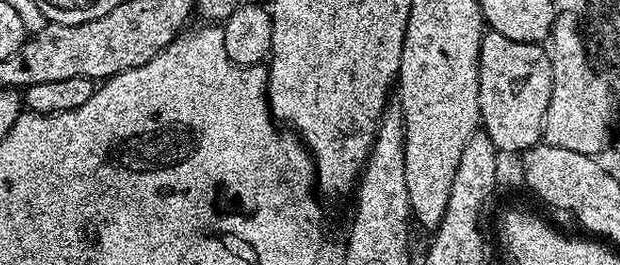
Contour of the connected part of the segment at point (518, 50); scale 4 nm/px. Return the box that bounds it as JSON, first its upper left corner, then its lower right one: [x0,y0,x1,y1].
[479,30,553,154]

